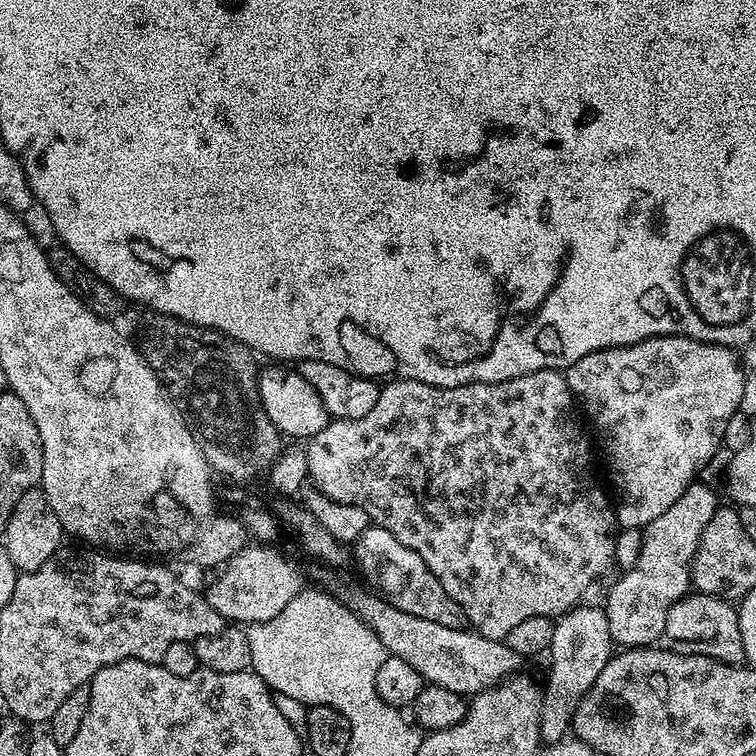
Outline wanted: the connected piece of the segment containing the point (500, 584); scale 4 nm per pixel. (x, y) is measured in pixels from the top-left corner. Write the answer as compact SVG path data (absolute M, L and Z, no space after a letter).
M556 370L535 372L517 380L507 380L505 384L467 384L462 388L434 388L422 382L396 378L381 387L378 406L374 406L366 418L333 419L307 441L308 480L315 491L321 492L334 503L360 509L373 525L390 530L390 534L394 534L402 546L422 558L422 562L438 578L442 590L446 590L446 594L450 594L450 598L460 604L465 621L475 631L486 639L504 642L514 626L536 622L539 616L559 618L572 611L583 601L580 599L587 594L588 587L608 567L613 567L618 535L616 509L592 473L592 448L588 445L588 436L580 420L582 416L568 389L568 381Z

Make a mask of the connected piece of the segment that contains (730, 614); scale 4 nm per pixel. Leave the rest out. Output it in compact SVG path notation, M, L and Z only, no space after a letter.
M704 592L684 596L670 610L664 624L664 636L676 643L673 644L675 651L686 656L708 656L733 666L744 660L740 613L729 601L718 596L707 596Z

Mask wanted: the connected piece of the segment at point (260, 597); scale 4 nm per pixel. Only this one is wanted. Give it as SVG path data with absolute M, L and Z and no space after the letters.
M272 546L245 547L244 551L232 557L223 565L220 577L209 586L206 598L218 614L222 614L225 621L235 622L240 626L251 626L253 624L268 624L271 620L277 620L296 600L300 599L305 591L304 576L300 568L292 560L287 560L280 553L275 552Z

